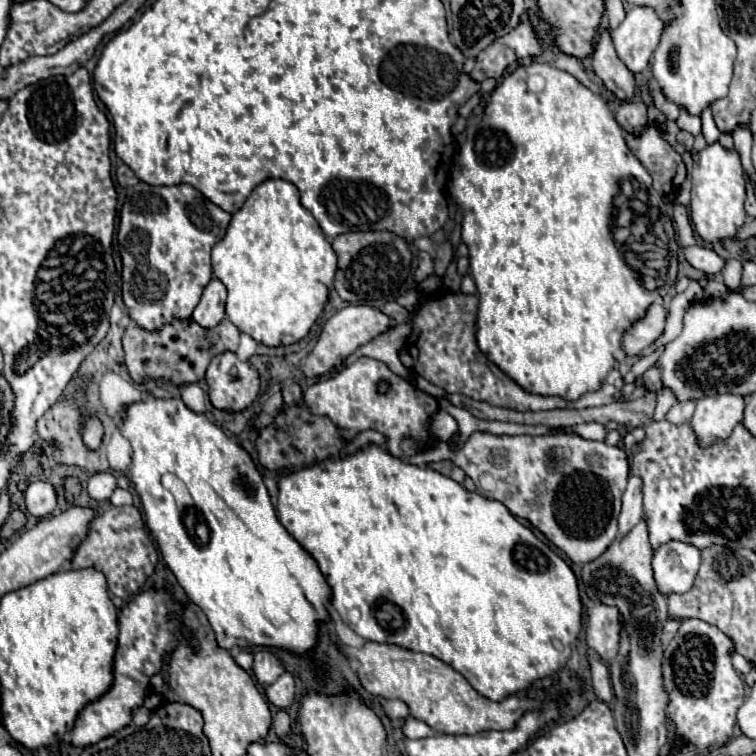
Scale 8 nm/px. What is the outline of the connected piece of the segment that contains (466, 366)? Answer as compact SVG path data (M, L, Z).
M444 292L432 298L426 298L414 316L414 330L408 336L408 350L416 362L414 372L432 382L434 386L444 388L446 392L460 392L474 400L484 400L492 406L504 406L512 410L554 410L554 408L586 408L586 406L604 406L620 398L620 390L612 384L602 384L596 392L586 392L576 402L564 400L560 396L540 396L530 394L520 388L510 376L496 376L490 368L490 362L480 352L476 342L476 316L478 316L478 296L464 296L454 292Z

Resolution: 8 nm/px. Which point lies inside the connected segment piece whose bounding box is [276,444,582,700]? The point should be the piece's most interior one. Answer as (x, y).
(413, 559)

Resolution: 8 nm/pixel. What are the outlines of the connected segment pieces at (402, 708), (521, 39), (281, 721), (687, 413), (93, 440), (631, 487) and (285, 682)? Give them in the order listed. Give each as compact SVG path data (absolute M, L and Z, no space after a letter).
M386 700L382 708L390 718L408 718L410 716L410 710L408 710L406 702L402 702L402 700Z
M520 24L516 30L494 40L486 50L482 50L482 54L478 54L470 78L478 84L486 78L500 78L516 60L536 54L540 54L540 44L532 28L528 24Z
M278 710L276 716L274 716L274 732L276 736L286 736L286 732L290 732L290 716L284 712L284 710Z
M692 400L690 402L676 402L670 408L670 412L666 414L666 420L680 426L680 424L688 424L692 414L694 414L694 402Z
M88 416L82 428L82 442L90 450L98 450L104 438L104 426L96 416Z
M636 476L628 478L626 492L622 496L622 512L618 518L620 536L624 538L642 520L642 482Z
M284 672L272 686L268 686L266 698L278 708L288 708L294 702L294 678L292 678L292 674Z

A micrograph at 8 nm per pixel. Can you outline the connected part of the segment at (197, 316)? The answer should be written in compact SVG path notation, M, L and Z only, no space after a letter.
M212 278L202 292L200 304L194 308L192 318L202 328L214 328L226 316L224 304L226 304L226 286L218 278Z

